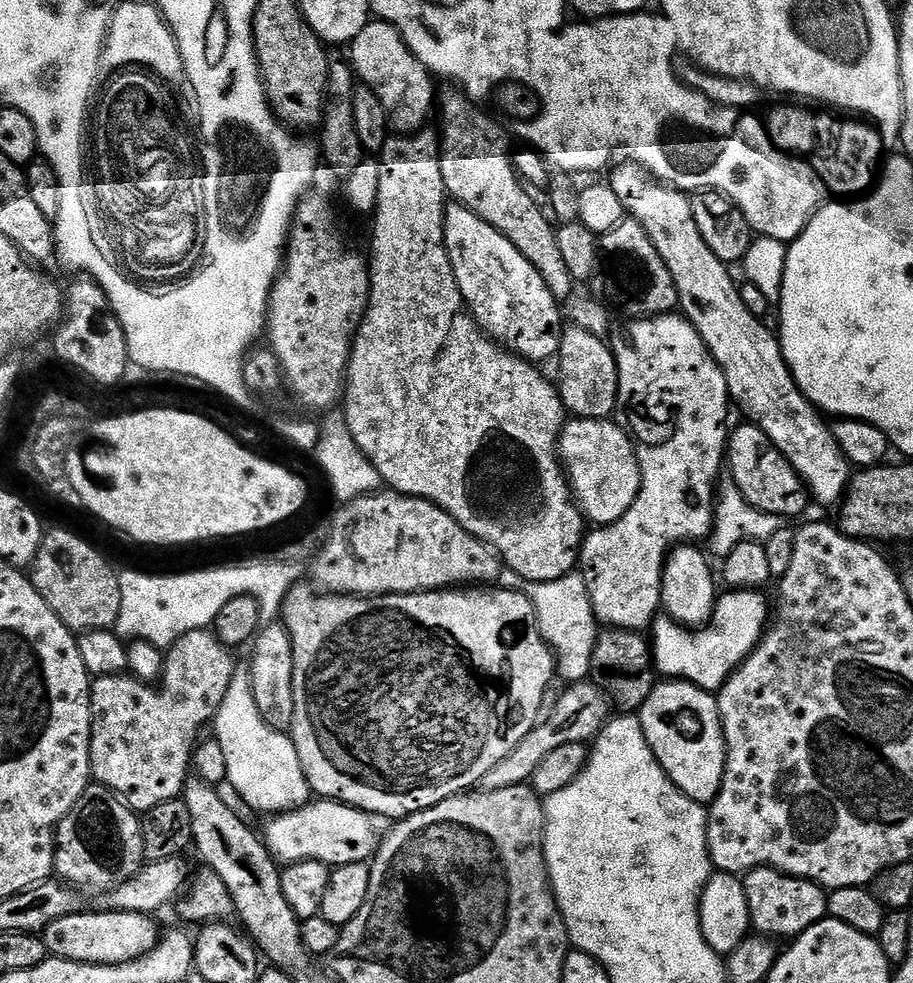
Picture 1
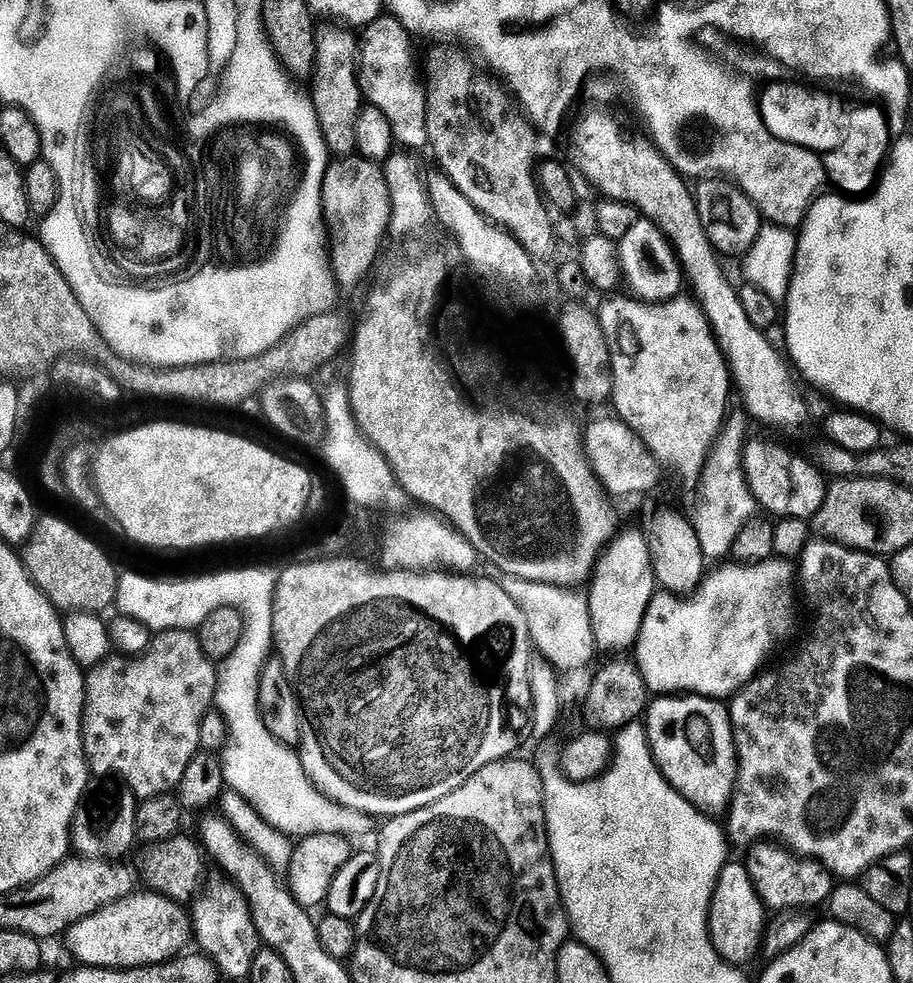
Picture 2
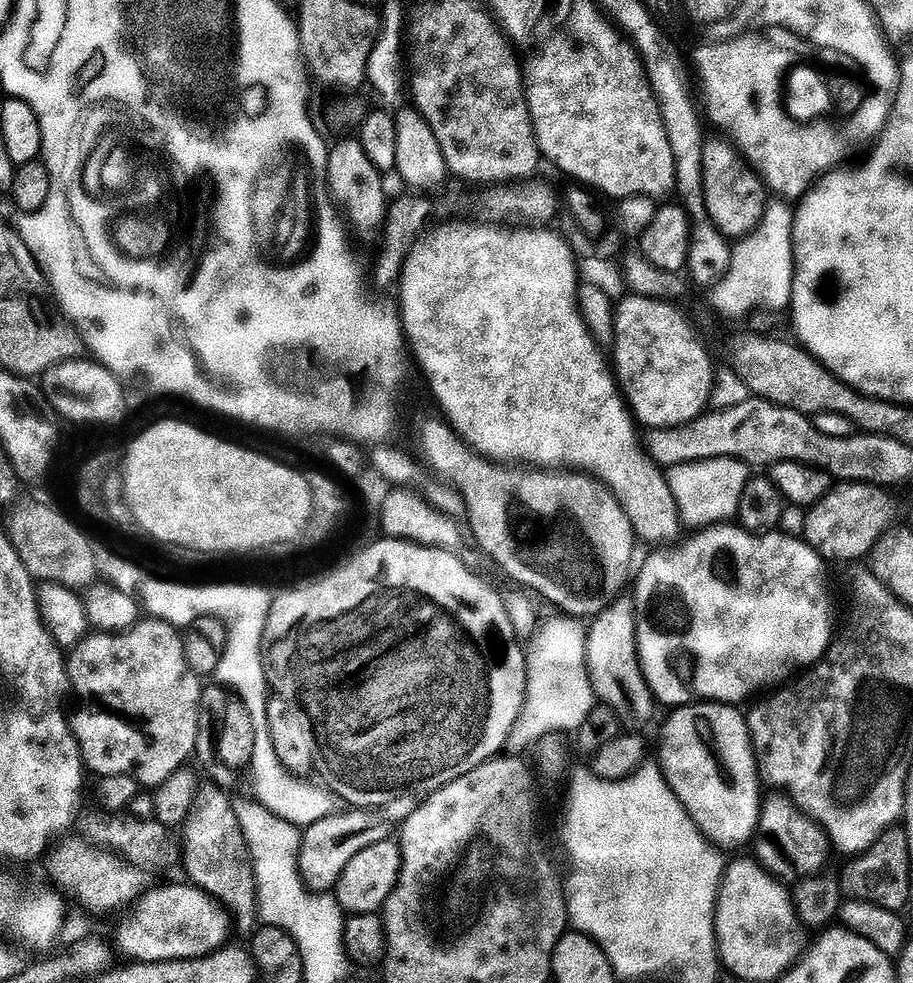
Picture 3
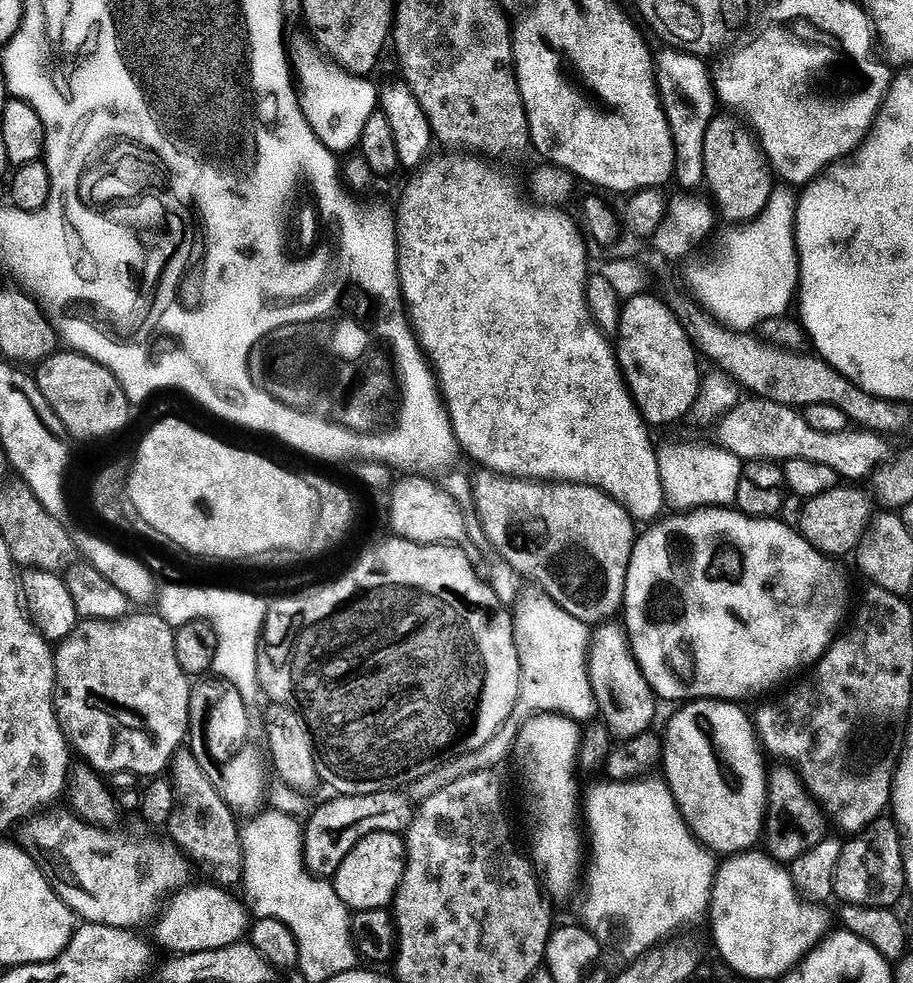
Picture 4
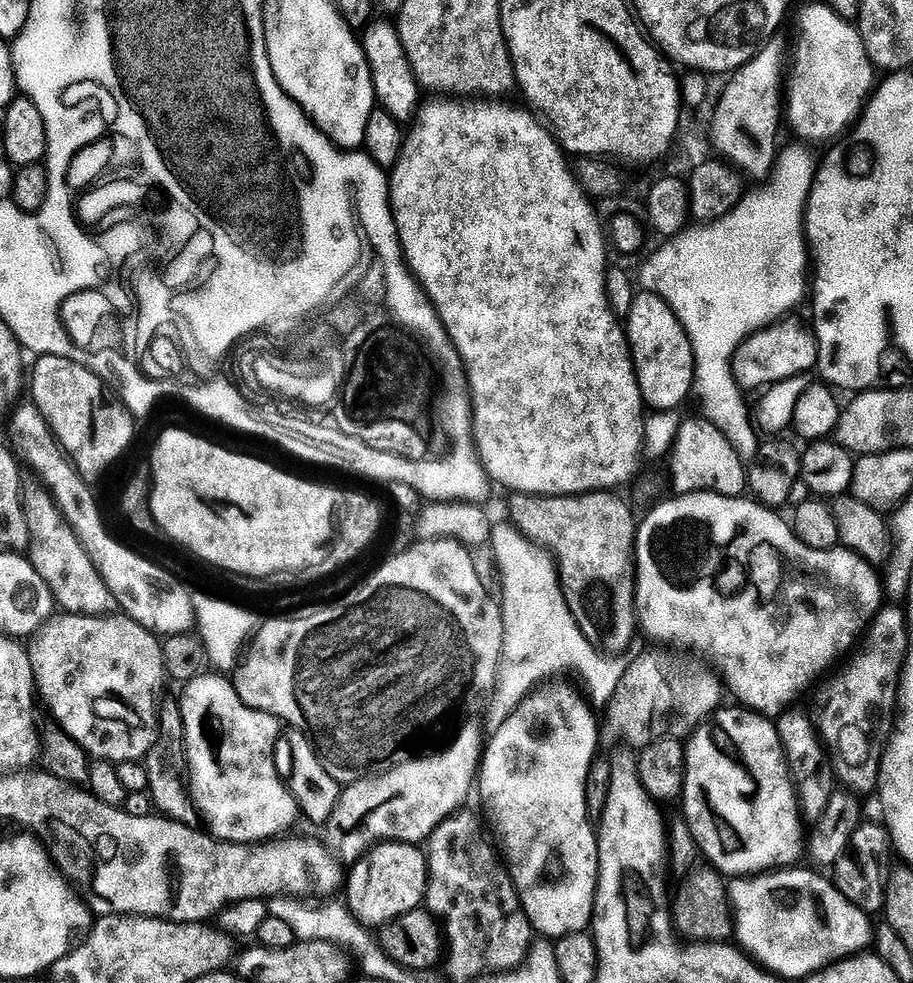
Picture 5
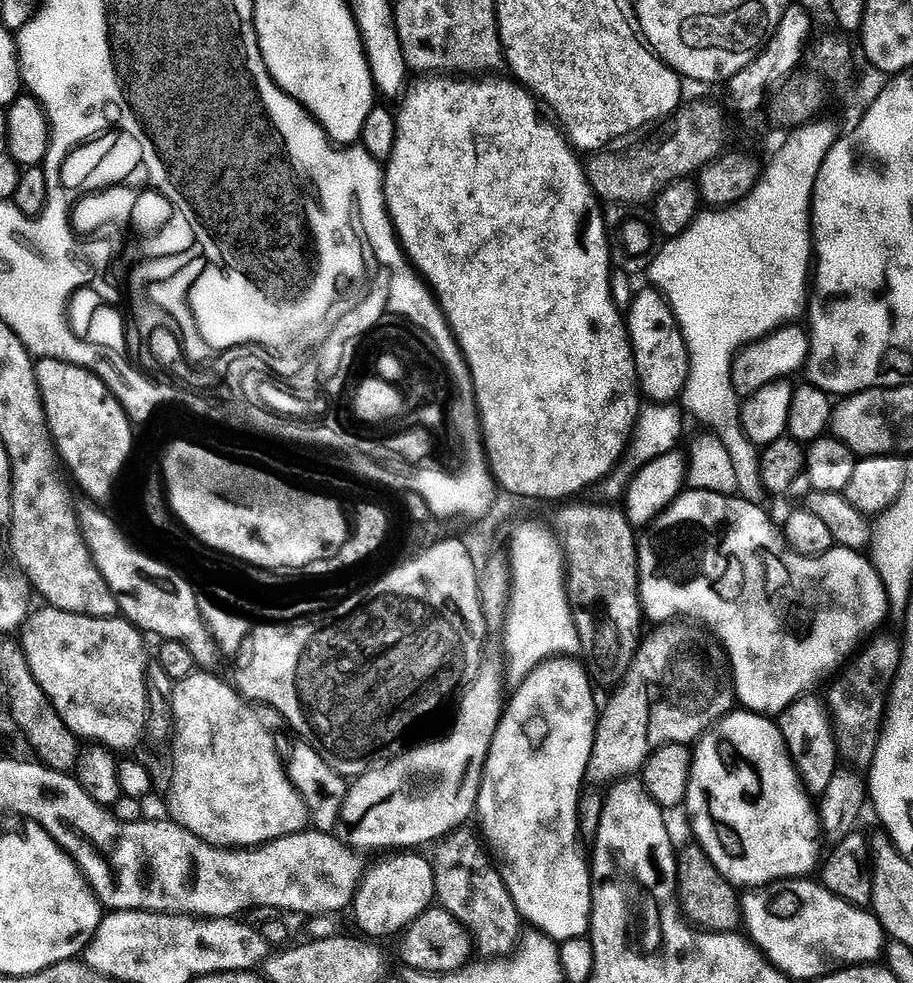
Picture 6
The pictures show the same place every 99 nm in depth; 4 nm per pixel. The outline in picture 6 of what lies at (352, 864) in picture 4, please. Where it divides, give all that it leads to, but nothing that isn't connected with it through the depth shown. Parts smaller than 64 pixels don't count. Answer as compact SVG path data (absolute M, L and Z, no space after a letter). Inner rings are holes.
M414 854L391 855L394 857L390 860L365 871L354 901L356 924L365 932L361 932L365 937L403 933L423 912L433 907L436 900L436 870L433 861L424 856L410 855Z

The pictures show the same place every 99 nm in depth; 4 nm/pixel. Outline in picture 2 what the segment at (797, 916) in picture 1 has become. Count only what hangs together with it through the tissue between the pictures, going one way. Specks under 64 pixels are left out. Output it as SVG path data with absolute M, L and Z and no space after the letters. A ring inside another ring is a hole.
M756 842L749 848L752 849L748 852L748 860L746 859L748 876L754 890L763 900L765 909L796 910L801 906L808 906L804 904L823 905L832 895L834 877L819 860L798 856L776 842Z

